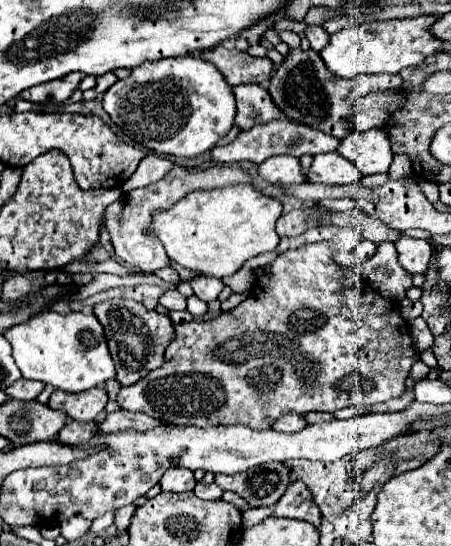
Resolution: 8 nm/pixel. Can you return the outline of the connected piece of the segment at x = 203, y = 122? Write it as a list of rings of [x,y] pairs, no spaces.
[[[182,56],[182,58],[168,58],[160,62],[144,62],[142,66],[134,68],[128,78],[118,80],[102,98],[104,110],[110,118],[120,126],[120,130],[130,136],[134,142],[150,148],[158,154],[166,156],[182,156],[194,158],[198,154],[208,152],[234,124],[236,104],[232,98],[232,88],[226,86],[224,76],[216,66],[204,62],[200,56]]]

